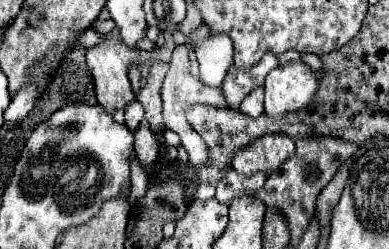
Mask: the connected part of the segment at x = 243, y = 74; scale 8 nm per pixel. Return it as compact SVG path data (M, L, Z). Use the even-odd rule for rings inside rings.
M266 52L262 56L262 60L258 64L254 64L252 68L228 68L226 72L226 78L220 86L222 90L222 96L228 104L228 108L232 110L238 110L240 102L244 100L244 96L252 90L252 88L258 88L264 84L264 78L266 74L276 68L276 56L272 52Z

